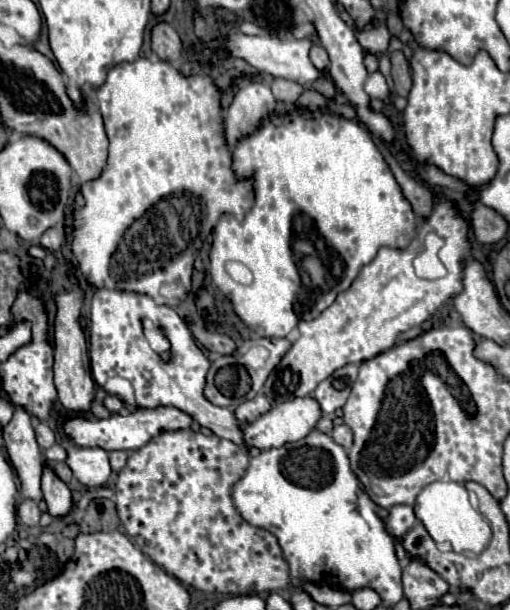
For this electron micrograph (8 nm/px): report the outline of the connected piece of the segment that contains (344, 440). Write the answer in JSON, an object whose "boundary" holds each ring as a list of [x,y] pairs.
{"boundary":[[[346,424],[334,426],[334,430],[332,430],[332,440],[348,450],[348,448],[352,446],[352,432],[350,432],[350,428],[348,428]]]}

